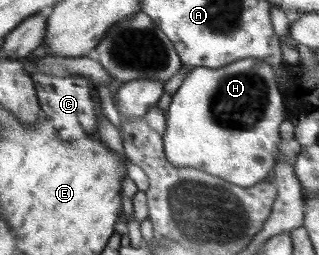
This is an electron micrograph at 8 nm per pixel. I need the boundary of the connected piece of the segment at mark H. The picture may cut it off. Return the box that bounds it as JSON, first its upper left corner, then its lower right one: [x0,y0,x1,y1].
[162,58,287,188]

